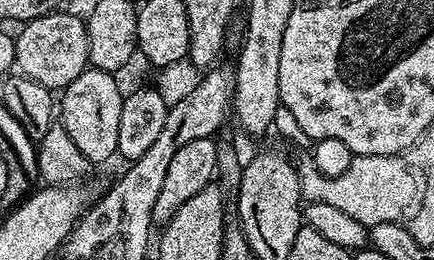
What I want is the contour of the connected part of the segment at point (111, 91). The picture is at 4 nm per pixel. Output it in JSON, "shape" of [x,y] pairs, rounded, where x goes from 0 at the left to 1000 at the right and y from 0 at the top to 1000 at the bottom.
{"shape":[[[196,269],[177,312],[143,338],[145,385],[138,377],[131,396],[134,469],[150,512],[168,527],[168,558],[177,558],[177,573],[187,573],[187,588],[196,588],[196,604],[219,635],[242,623],[270,585],[270,492],[288,350],[274,338],[265,304],[272,300],[251,273]]]}

